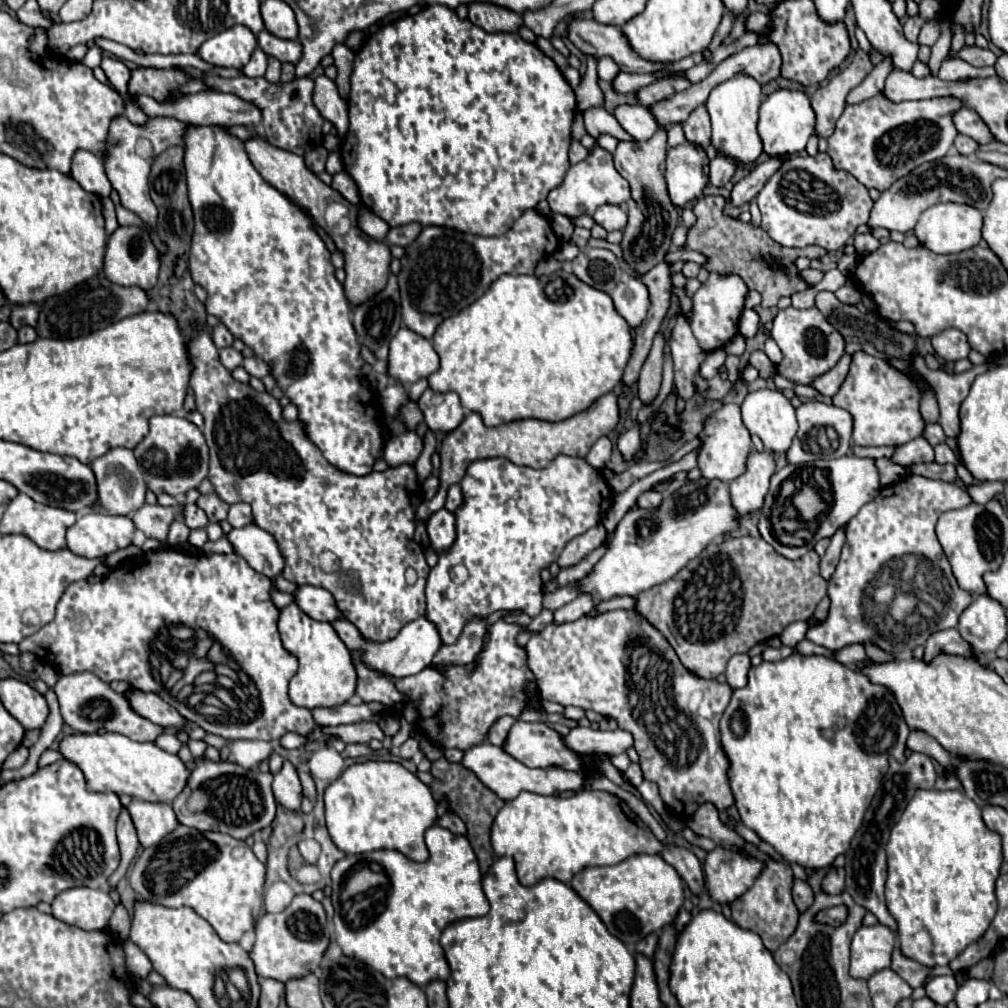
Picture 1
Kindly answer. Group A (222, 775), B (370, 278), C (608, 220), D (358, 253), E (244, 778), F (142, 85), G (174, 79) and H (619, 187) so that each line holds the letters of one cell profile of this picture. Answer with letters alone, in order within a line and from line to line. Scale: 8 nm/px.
A E
B D
C
F G
H

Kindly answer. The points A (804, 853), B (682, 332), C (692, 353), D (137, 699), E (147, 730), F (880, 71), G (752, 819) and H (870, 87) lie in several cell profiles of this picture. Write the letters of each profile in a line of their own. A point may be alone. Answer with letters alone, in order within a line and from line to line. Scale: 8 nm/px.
A G
B C
D
E
F H

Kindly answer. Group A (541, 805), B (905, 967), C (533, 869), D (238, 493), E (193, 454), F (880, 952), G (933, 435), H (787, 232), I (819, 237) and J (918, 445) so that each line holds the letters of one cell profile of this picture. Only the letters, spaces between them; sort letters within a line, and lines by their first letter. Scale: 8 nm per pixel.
A C
B
D
E
F
G
H I
J

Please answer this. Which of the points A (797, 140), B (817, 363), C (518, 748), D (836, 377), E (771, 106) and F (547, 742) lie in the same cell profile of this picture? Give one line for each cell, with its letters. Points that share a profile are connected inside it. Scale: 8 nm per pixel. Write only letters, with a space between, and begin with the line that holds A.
A E
B
C F
D

